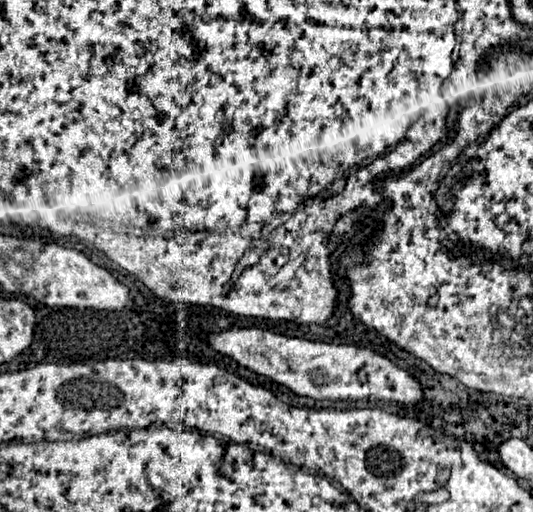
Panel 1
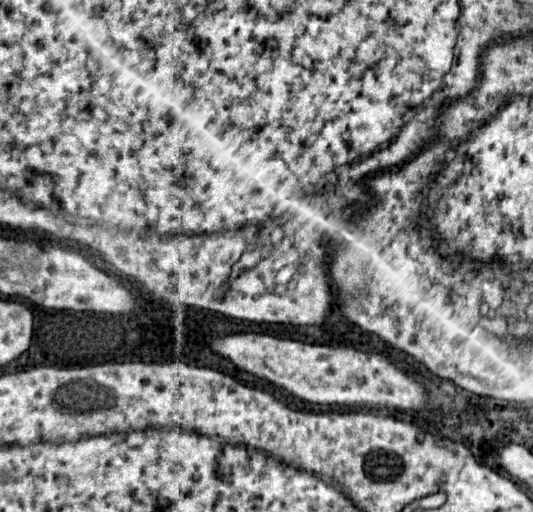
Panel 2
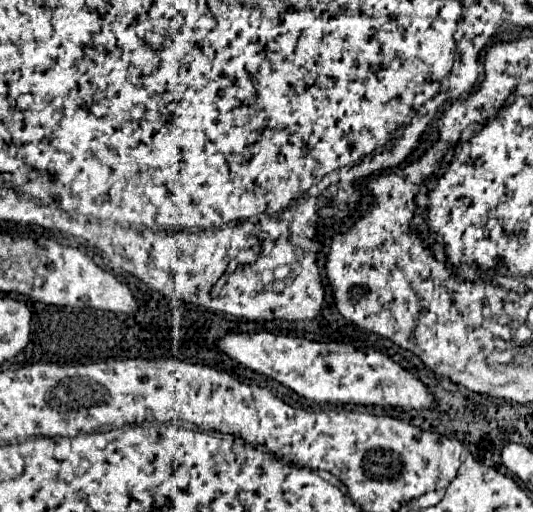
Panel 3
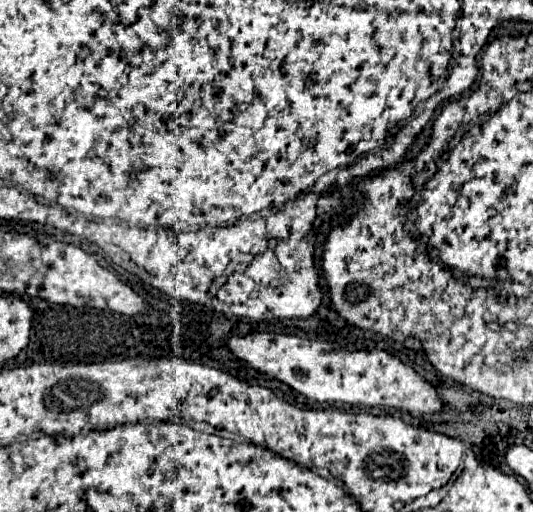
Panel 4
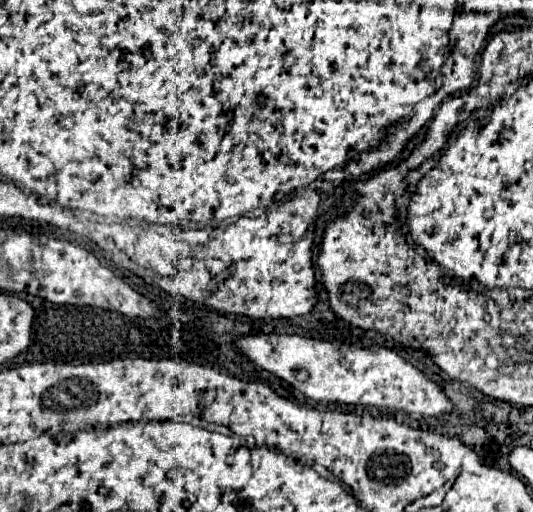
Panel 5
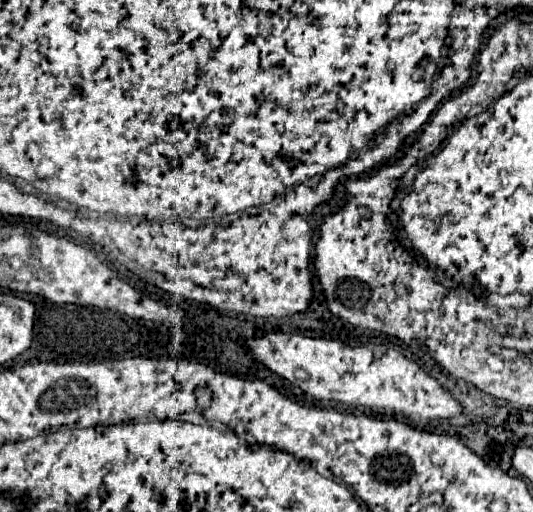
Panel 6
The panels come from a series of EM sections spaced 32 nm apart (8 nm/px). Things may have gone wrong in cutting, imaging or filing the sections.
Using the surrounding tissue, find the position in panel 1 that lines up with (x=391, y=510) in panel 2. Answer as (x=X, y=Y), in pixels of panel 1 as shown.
(x=393, y=507)

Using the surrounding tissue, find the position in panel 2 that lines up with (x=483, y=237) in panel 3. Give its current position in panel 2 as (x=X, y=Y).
(x=480, y=235)

